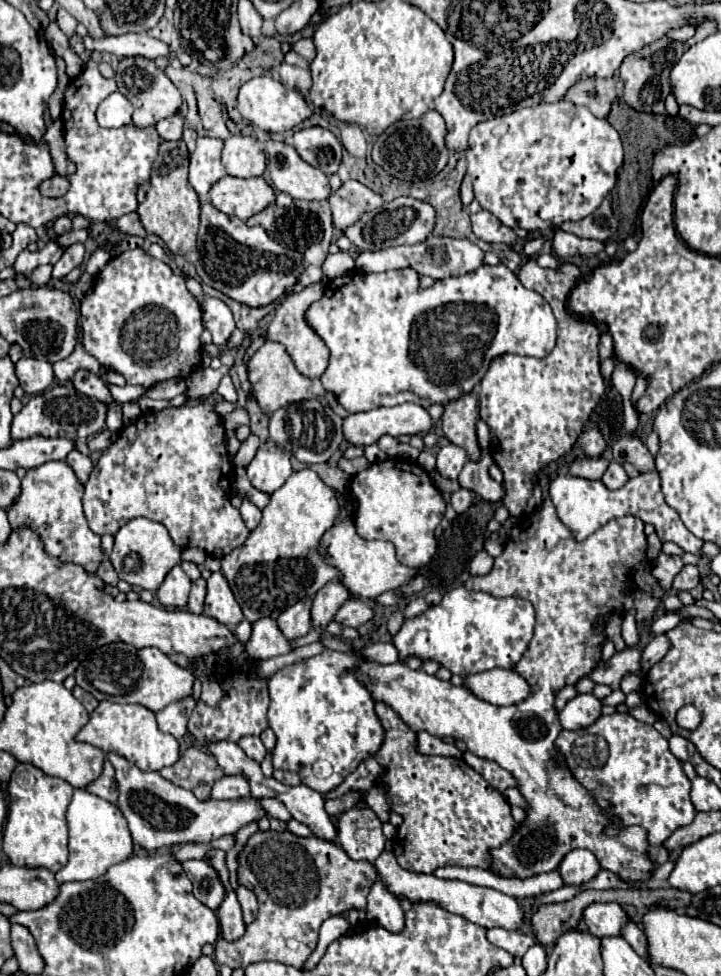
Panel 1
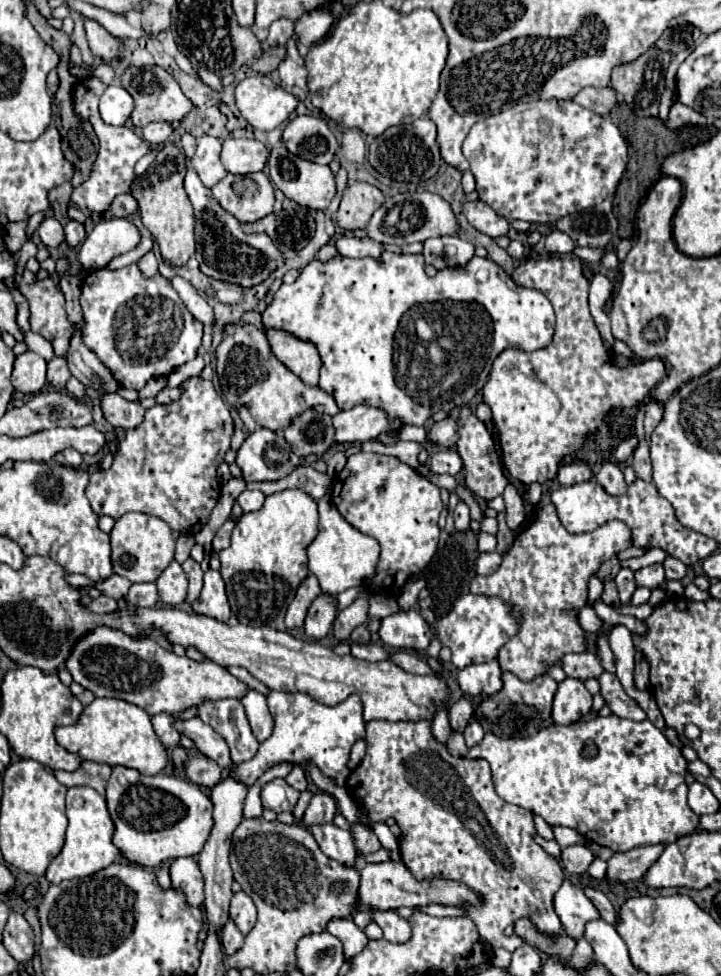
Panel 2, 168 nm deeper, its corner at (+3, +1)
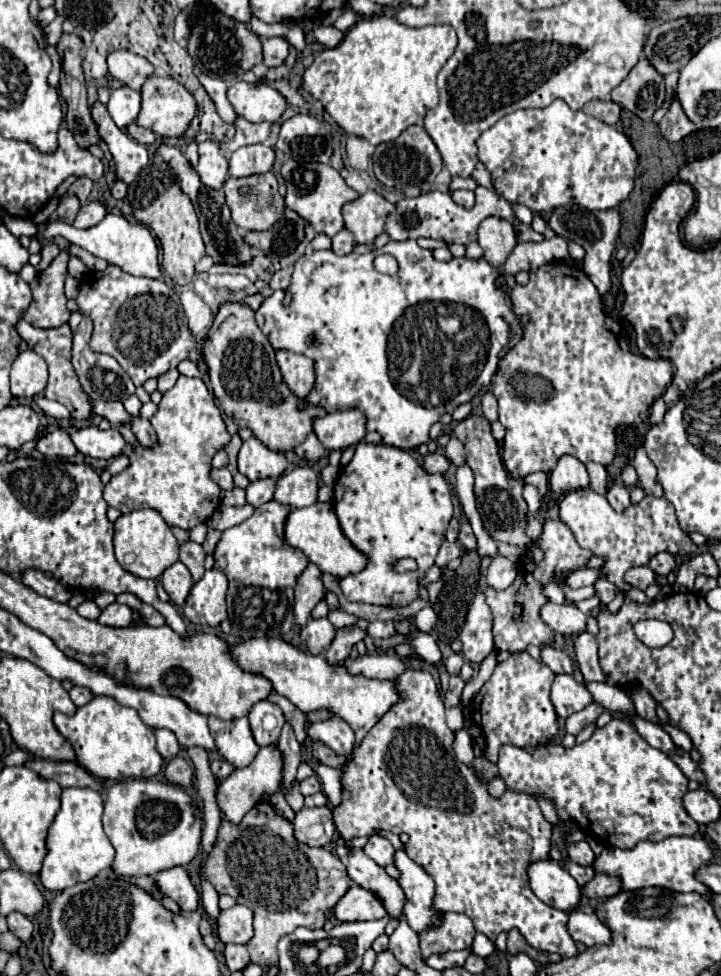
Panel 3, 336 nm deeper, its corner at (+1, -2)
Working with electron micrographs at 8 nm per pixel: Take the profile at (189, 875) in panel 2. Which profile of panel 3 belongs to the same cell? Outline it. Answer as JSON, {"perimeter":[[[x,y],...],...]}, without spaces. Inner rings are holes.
{"perimeter":[[[178,866],[178,868],[170,868],[170,870],[162,870],[154,876],[160,892],[164,896],[170,896],[174,902],[178,902],[178,906],[182,910],[196,910],[198,902],[200,902],[200,894],[188,874],[186,868]]]}

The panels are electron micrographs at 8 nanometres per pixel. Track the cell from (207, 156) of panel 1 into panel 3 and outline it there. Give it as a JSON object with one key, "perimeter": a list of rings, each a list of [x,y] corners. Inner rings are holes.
{"perimeter":[[[206,140],[202,144],[198,144],[200,150],[200,162],[196,166],[196,172],[200,176],[200,180],[208,186],[208,188],[222,188],[226,176],[228,176],[228,160],[222,154],[222,150],[218,148],[216,142]]]}

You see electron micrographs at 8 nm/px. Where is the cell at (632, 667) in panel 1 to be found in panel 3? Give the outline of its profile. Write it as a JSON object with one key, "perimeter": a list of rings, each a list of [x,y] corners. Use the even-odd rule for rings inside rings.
{"perimeter":[[[546,646],[542,648],[542,662],[554,672],[554,674],[572,674],[576,668],[576,662],[570,654],[566,654],[560,648]]]}

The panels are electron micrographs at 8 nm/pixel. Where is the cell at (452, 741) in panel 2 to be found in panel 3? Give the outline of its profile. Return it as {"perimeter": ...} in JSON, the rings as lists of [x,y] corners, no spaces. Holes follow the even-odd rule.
{"perimeter":[[[466,726],[454,734],[454,744],[452,744],[452,748],[454,748],[456,758],[458,758],[462,764],[470,764],[470,762],[474,760],[472,740],[470,740],[470,734],[466,732]]]}

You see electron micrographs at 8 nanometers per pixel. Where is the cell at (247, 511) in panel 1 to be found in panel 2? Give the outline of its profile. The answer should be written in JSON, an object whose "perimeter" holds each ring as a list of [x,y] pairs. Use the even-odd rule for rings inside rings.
{"perimeter":[[[246,489],[246,491],[242,491],[240,497],[238,497],[238,505],[242,507],[244,513],[248,513],[248,511],[258,511],[258,509],[262,507],[264,499],[266,499],[266,495],[264,495],[262,491],[250,491],[250,489]]]}

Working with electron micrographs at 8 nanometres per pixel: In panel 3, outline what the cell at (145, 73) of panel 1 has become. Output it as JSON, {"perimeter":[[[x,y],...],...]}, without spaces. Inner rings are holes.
{"perimeter":[[[148,76],[142,84],[142,110],[138,114],[136,124],[154,130],[160,138],[172,138],[182,136],[184,130],[190,126],[194,114],[196,114],[196,102],[194,96],[174,78],[162,78],[162,76]]]}

